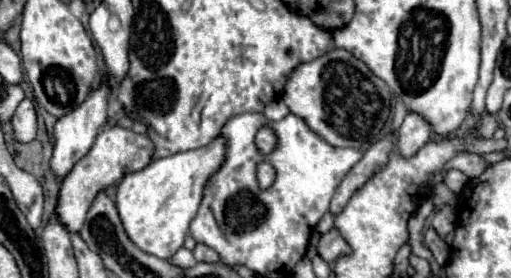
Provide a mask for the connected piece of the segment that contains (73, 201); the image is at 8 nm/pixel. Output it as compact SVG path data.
M108 127L100 131L90 153L82 161L78 161L78 165L74 165L74 169L70 171L70 177L64 177L60 185L58 201L54 207L58 221L70 233L78 233L82 229L82 223L86 221L88 207L92 205L98 191L108 189L112 183L122 179L126 173L144 169L152 161L152 153L154 153L154 145L148 139L148 135L138 135L132 129L124 129L124 127Z

